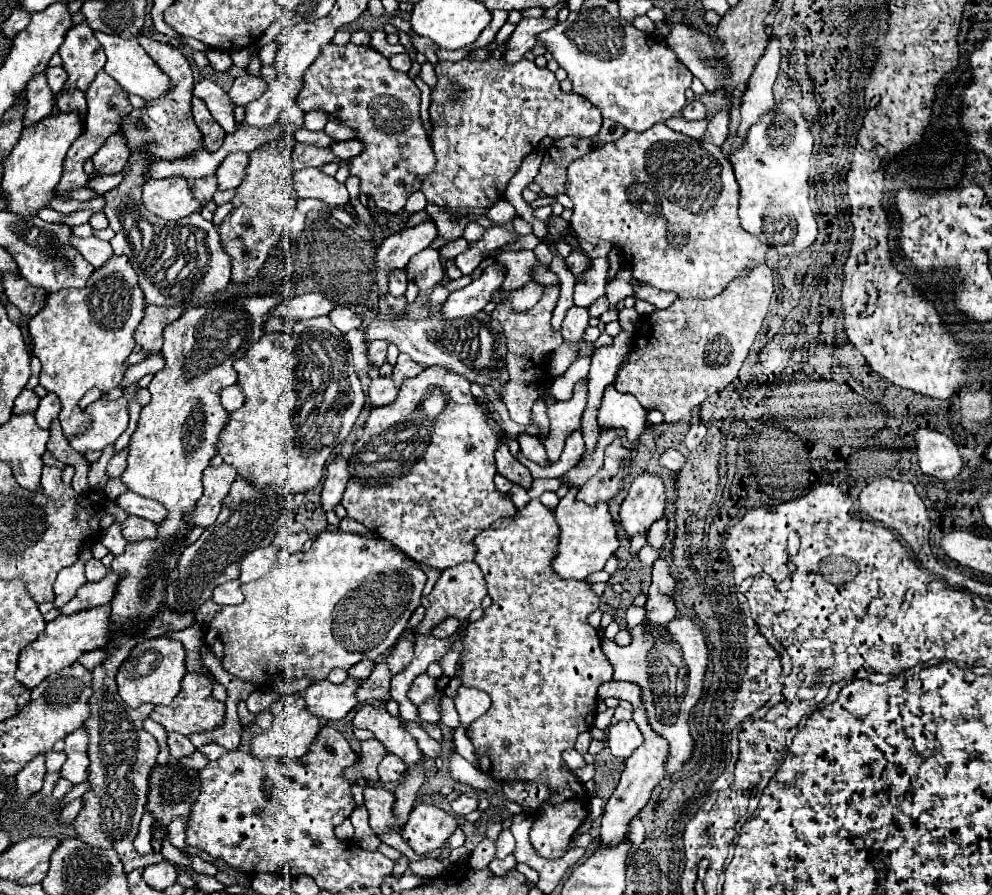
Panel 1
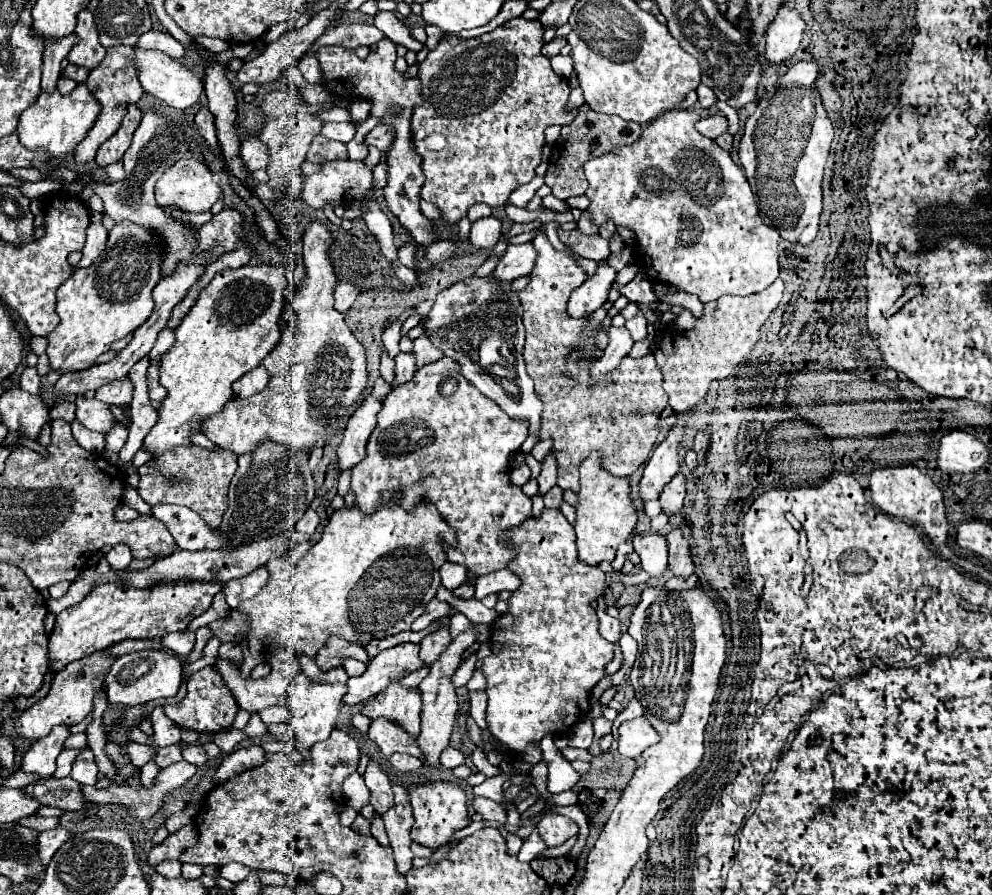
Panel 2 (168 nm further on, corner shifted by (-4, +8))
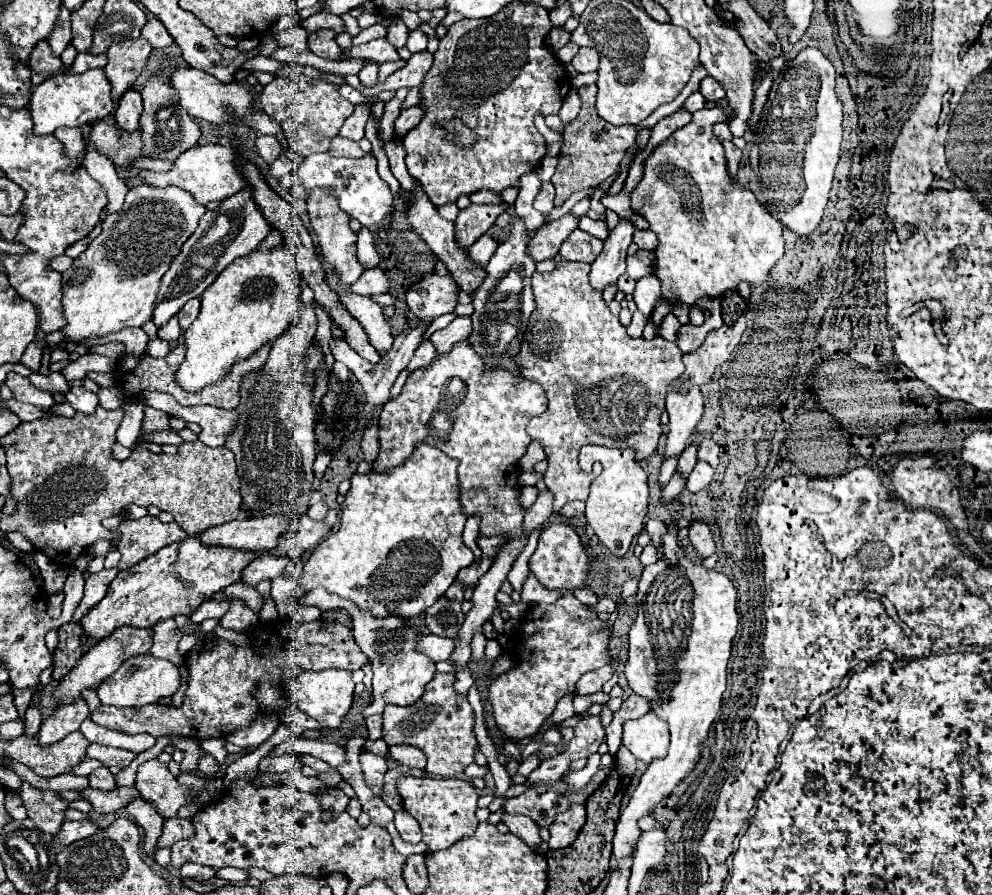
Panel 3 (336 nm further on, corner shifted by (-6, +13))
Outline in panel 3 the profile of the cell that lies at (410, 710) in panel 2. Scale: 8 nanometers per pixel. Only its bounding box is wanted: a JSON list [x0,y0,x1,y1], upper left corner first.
[299,587,436,718]

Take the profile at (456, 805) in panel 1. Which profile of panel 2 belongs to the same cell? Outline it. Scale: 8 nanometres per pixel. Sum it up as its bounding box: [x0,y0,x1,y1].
[472,797,506,825]

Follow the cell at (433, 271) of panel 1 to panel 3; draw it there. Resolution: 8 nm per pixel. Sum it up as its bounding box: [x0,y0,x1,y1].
[454,204,506,250]

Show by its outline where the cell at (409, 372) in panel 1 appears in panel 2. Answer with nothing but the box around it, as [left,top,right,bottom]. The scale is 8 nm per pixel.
[414,337,444,367]

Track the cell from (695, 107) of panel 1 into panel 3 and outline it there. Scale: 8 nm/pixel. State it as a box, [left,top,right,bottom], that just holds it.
[700,76,726,102]

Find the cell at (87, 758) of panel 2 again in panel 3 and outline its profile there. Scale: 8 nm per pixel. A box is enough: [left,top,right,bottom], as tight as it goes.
[90,766,116,790]

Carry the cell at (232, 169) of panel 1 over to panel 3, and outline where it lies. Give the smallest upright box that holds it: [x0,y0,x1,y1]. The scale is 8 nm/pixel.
[256,136,280,164]

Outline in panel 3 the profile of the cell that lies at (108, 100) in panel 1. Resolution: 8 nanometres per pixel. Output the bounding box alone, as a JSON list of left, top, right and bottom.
[102,36,152,102]

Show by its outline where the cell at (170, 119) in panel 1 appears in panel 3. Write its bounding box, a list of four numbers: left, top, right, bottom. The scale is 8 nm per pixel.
[142,18,174,48]

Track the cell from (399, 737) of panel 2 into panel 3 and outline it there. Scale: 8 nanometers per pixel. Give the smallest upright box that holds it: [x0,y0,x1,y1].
[382,674,478,778]

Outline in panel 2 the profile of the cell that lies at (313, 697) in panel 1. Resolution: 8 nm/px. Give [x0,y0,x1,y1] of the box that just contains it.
[344,643,424,705]

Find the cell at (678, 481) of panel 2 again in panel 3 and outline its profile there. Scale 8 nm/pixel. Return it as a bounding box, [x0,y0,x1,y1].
[676,444,698,480]

